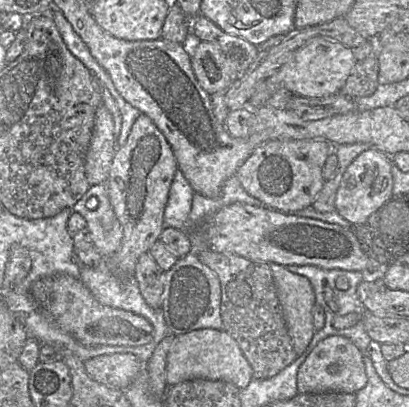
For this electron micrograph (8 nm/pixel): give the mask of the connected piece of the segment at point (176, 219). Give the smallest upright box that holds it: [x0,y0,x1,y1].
[164,170,195,229]

